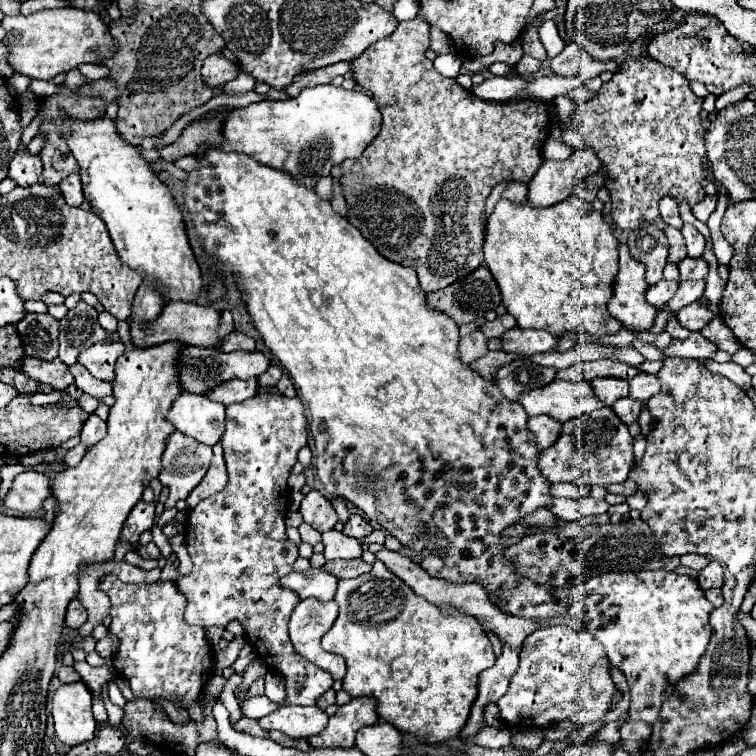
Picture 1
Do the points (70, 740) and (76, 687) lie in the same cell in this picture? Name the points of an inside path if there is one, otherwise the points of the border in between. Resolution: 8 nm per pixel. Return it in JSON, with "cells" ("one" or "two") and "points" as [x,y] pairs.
{"cells":"one","points":[[74,731]]}

